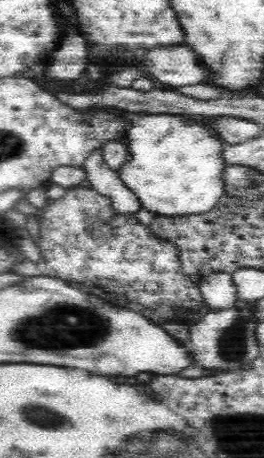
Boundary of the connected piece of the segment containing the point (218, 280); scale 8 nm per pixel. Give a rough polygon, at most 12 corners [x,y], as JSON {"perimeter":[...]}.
{"perimeter":[[230,272],[197,283],[208,311],[228,310],[238,299]]}

